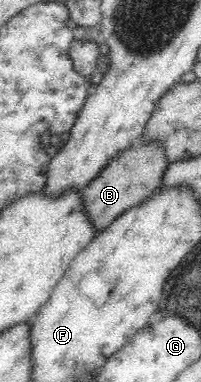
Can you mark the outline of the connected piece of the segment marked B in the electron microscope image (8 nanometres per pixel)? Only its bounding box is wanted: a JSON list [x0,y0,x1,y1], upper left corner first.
[80,138,168,233]

